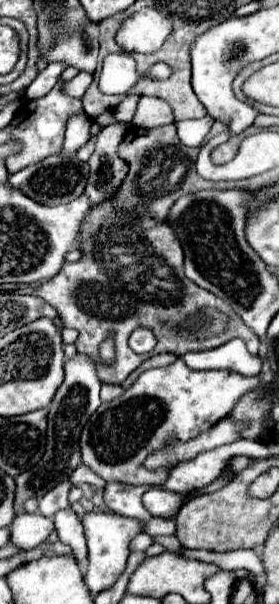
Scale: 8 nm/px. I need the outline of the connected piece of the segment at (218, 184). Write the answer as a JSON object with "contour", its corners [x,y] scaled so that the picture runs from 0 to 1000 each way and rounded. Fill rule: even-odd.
{"contour":[[[624,204],[559,214],[466,214],[423,250],[466,280],[401,326],[315,346],[280,386],[294,429],[272,435],[229,435],[215,452],[165,469],[65,478],[72,485],[151,492],[208,515],[222,541],[258,541],[287,551],[272,561],[280,584],[351,598],[351,624],[366,634],[394,637],[430,637],[509,598],[530,594],[530,588],[487,588],[459,575],[459,558],[495,538],[538,541],[559,551],[566,571],[545,584],[659,588],[674,581],[717,581],[717,568],[638,561],[616,555],[624,545],[674,538],[681,522],[710,512],[774,508],[817,522],[817,545],[774,558],[774,565],[789,561],[789,568],[810,568],[846,558],[875,565],[910,561],[910,551],[810,498],[717,478],[659,455],[652,409],[588,369],[602,346],[638,326],[710,313],[810,313],[796,310],[803,300],[738,300],[710,293],[695,280],[710,247],[652,240]],[[394,548],[416,548],[416,601],[373,608],[344,588],[351,571]]]}

